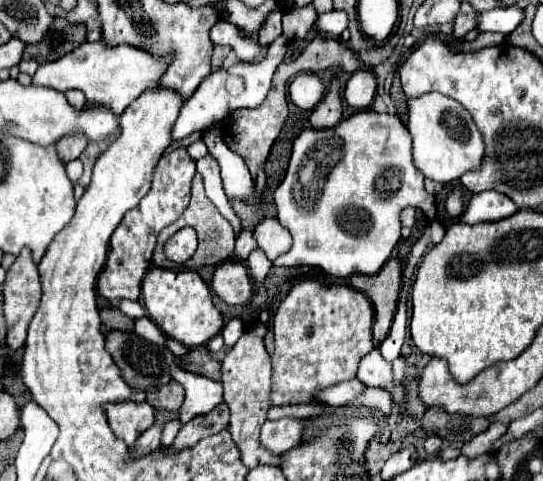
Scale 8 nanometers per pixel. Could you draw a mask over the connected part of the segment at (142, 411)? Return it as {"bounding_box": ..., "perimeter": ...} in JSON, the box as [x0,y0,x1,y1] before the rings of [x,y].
{"bounding_box":[103,400,155,446],"perimeter":[[[121,400],[121,402],[109,402],[103,406],[109,426],[121,438],[127,446],[131,446],[141,432],[145,432],[155,422],[155,408],[147,402],[133,402],[133,400]]]}

